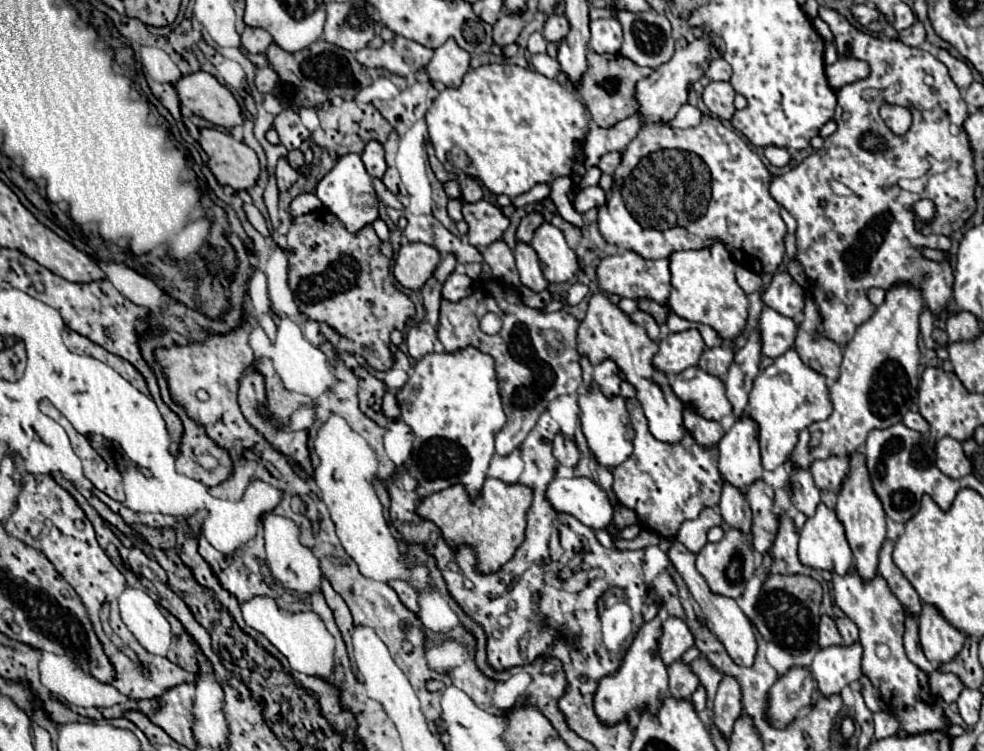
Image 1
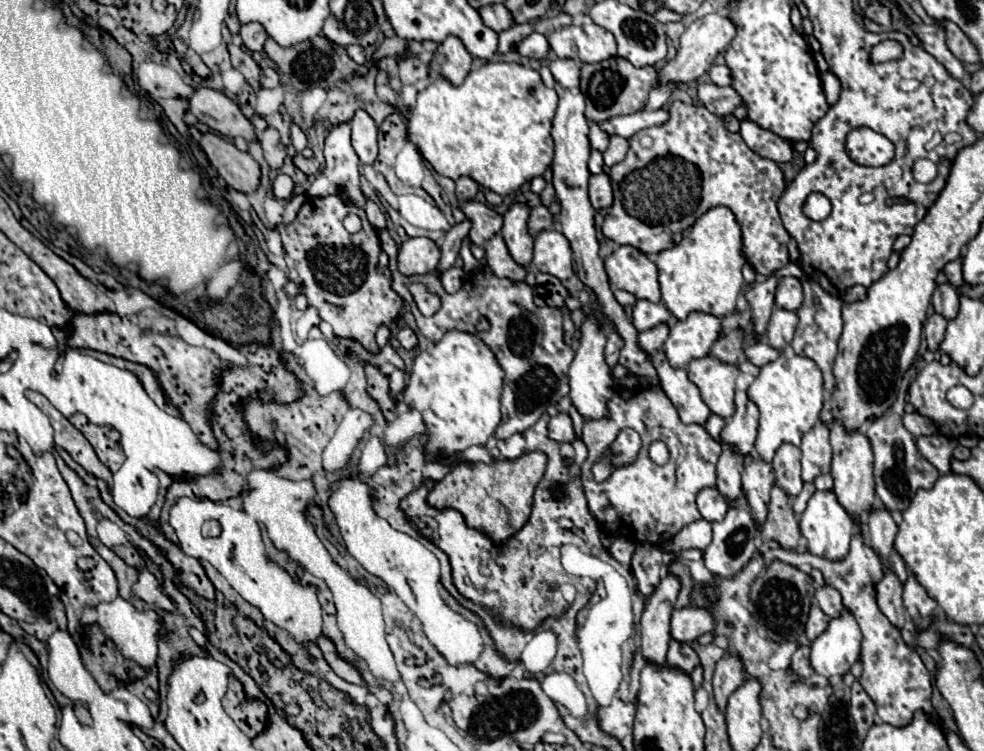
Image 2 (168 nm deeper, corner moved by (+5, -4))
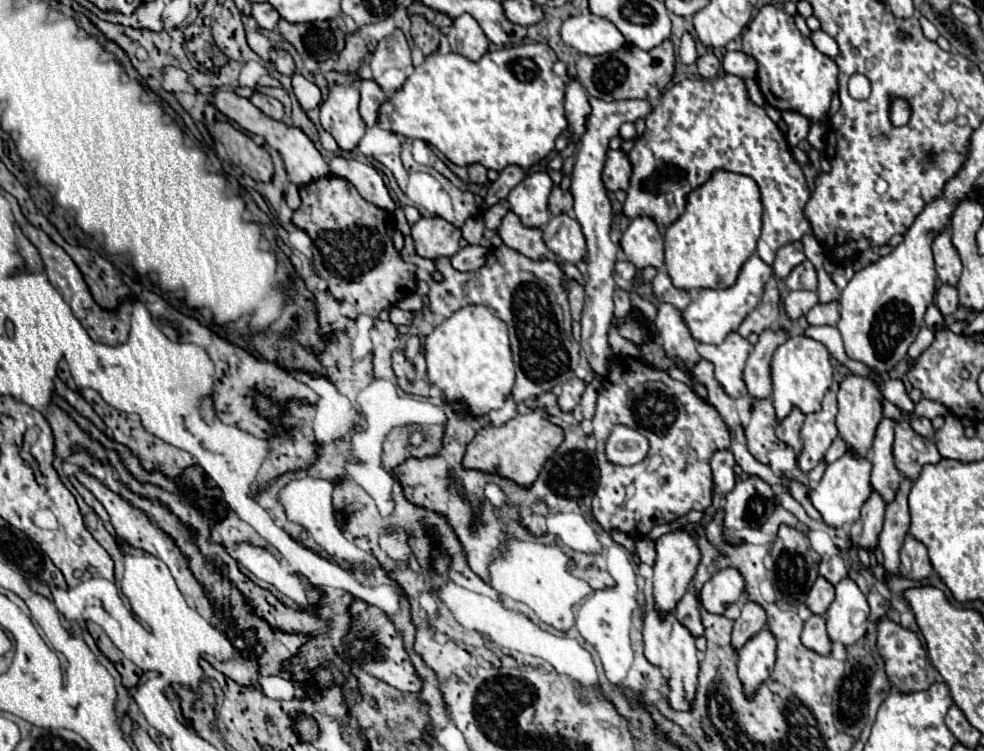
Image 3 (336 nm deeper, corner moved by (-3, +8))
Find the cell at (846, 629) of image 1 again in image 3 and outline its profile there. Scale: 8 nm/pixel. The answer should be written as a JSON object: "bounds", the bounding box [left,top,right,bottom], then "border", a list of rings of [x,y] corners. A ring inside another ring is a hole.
{"bounds":[819,556,847,584],"border":[[[823,556],[821,564],[819,564],[819,574],[823,578],[827,578],[831,584],[837,584],[839,580],[847,578],[847,570],[845,570],[845,560],[843,556]]]}

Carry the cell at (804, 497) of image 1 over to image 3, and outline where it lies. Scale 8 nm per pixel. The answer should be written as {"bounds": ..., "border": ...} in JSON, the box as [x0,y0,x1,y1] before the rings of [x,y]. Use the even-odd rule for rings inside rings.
{"bounds":[775,408,805,452],"border":[[[793,408],[793,412],[789,412],[789,416],[785,416],[785,420],[781,420],[781,424],[775,426],[777,438],[783,440],[787,446],[791,446],[795,452],[801,452],[801,448],[803,448],[803,440],[799,436],[803,420],[805,420],[805,414],[797,412],[797,408]]]}

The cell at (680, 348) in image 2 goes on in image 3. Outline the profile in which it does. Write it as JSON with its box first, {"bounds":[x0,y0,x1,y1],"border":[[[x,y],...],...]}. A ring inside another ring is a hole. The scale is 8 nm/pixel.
{"bounds":[683,254,773,344],"border":[[[753,254],[741,266],[737,282],[733,286],[715,288],[715,290],[713,288],[699,288],[693,296],[693,302],[683,310],[683,318],[691,330],[691,336],[697,342],[721,344],[721,340],[725,340],[725,336],[729,332],[735,332],[741,326],[741,322],[745,320],[745,316],[759,304],[763,288],[771,276],[773,276],[773,268],[769,264],[765,264],[757,254]]]}

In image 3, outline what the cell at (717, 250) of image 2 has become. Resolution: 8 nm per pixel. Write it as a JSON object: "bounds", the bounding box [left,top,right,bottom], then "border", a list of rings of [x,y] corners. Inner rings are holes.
{"bounds":[665,170,761,290],"border":[[[725,170],[713,172],[713,176],[697,188],[697,192],[689,192],[685,212],[665,232],[665,268],[673,284],[683,290],[731,286],[745,260],[755,252],[757,238],[761,234],[761,214],[761,194],[757,192],[757,182],[753,178]]]}

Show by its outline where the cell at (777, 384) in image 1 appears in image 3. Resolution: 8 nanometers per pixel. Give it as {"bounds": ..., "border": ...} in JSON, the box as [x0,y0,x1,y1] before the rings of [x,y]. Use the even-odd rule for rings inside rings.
{"bounds":[771,336,833,420],"border":[[[793,336],[775,350],[771,362],[771,378],[773,378],[773,406],[779,420],[785,418],[795,406],[799,406],[803,414],[819,412],[823,394],[829,390],[833,382],[831,356],[821,342],[807,336]]]}

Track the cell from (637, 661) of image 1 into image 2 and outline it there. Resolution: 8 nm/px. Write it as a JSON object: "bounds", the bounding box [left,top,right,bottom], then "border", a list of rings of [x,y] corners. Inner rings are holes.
{"bounds":[641,574,679,664],"border":[[[671,574],[663,576],[653,596],[647,600],[641,618],[641,656],[649,664],[665,664],[665,654],[669,648],[669,620],[671,610],[679,594],[679,580]]]}

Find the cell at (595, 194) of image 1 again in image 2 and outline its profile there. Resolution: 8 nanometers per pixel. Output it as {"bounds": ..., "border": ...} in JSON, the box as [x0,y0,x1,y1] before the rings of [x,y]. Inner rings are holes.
{"bounds":[589,174,613,210],"border":[[[607,174],[591,176],[591,180],[589,180],[589,200],[591,200],[595,210],[603,210],[603,208],[611,206],[613,194],[611,194],[611,182],[609,182]]]}

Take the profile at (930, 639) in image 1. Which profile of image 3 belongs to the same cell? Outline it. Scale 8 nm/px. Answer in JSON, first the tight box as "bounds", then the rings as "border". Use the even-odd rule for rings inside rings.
{"bounds":[901,534,931,580],"border":[[[907,534],[903,540],[901,564],[907,576],[913,580],[923,580],[931,574],[931,562],[927,556],[927,548],[919,540],[915,540],[911,534]]]}

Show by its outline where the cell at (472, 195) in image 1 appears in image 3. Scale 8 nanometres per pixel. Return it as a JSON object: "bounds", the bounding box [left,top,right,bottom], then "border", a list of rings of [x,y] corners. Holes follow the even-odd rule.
{"bounds":[469,164,487,184],"border":[[[471,164],[469,168],[469,178],[473,184],[485,184],[487,182],[487,168],[481,164]]]}

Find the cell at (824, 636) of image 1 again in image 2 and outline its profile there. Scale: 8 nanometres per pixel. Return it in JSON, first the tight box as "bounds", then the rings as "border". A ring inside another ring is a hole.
{"bounds":[805,606,829,642],"border":[[[811,606],[809,620],[807,620],[807,626],[805,626],[807,638],[813,642],[817,636],[821,636],[821,632],[825,632],[827,626],[829,626],[829,616],[825,616],[819,606]]]}

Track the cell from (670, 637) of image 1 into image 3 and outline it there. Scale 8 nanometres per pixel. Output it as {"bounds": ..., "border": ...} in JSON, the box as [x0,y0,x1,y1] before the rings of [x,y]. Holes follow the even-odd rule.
{"bounds":[699,566,745,614],"border":[[[727,566],[719,570],[699,592],[701,606],[713,614],[723,614],[727,606],[741,600],[745,592],[745,578],[737,568]]]}

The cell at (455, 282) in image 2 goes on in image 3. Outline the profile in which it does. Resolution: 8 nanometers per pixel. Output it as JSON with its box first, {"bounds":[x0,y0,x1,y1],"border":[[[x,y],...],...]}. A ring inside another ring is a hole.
{"bounds":[451,244,487,272],"border":[[[467,244],[465,248],[461,248],[453,258],[451,264],[453,268],[461,270],[461,272],[471,272],[481,268],[481,264],[485,264],[487,260],[487,248],[481,244]]]}

